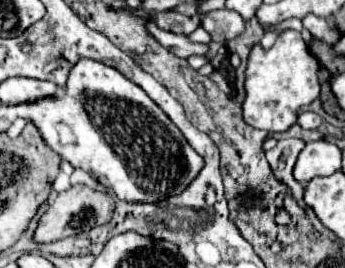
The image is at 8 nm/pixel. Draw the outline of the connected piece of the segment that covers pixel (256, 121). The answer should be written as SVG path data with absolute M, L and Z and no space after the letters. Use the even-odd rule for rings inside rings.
M296 30L282 32L270 50L262 50L260 46L254 46L246 68L246 100L242 104L244 120L250 126L266 132L288 130L288 126L296 122L298 108L308 106L320 94L318 70L320 66L316 58L310 54L300 32ZM274 116L276 116L276 124L274 124Z

